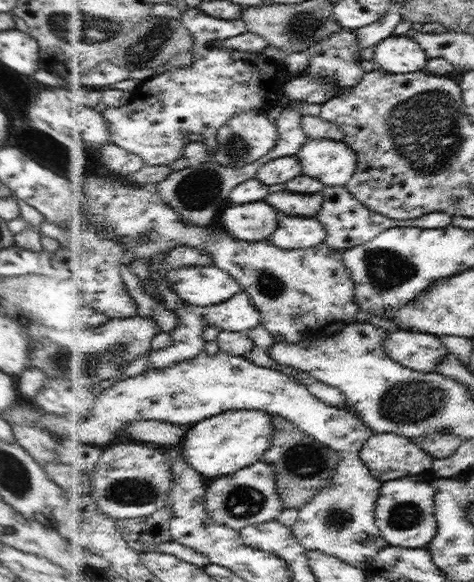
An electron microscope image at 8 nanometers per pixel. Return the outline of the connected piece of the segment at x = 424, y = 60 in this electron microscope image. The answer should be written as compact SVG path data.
M389 37L375 48L374 61L390 73L416 73L427 70L430 54L416 37Z

